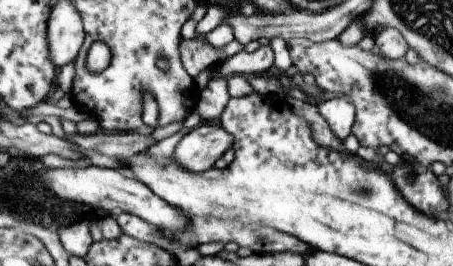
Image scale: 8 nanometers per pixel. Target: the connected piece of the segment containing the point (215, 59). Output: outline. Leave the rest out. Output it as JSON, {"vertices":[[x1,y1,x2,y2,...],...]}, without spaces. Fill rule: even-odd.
{"vertices":[[198,35,193,40,182,38,179,45,182,65,192,79,195,79,203,70,215,68,229,57,244,51,244,48,244,45,234,40,229,46,218,51,207,44,204,36]]}

